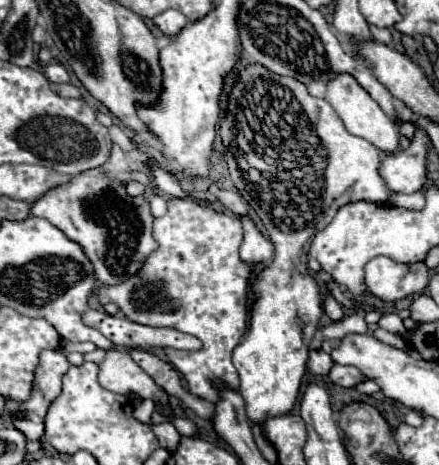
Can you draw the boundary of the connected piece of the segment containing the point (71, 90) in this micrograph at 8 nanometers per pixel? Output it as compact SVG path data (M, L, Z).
M51 84L51 88L59 94L59 96L71 96L71 98L79 98L81 92L77 86L73 84Z

